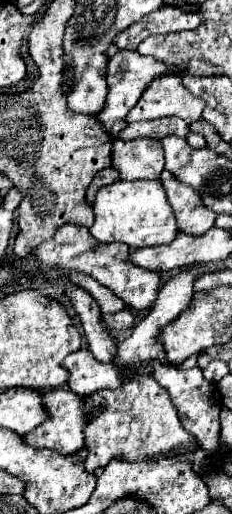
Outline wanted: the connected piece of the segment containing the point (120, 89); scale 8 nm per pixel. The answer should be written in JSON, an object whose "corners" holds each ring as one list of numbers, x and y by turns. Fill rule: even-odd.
{"corners":[[117,51,107,65,107,83,109,83,109,93,107,93,107,101,101,109,101,113,97,115,97,121,101,123,101,127,105,127,105,131,109,131,109,135,117,137,121,129,127,127,125,115,129,113,129,109,139,101,141,93,145,91,145,87,159,75,165,73,175,73,177,67,167,67,159,61,155,61,153,57,143,57,137,51]]}

